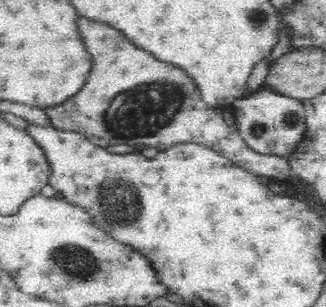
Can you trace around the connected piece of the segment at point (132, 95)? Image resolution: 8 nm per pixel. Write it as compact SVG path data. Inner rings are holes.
M78 16L76 26L78 26L84 48L91 56L90 76L86 78L86 84L80 88L80 92L74 94L68 102L43 109L49 118L50 125L58 127L60 130L73 130L83 135L86 134L92 144L102 148L108 148L110 144L132 144L132 146L146 144L146 146L154 146L158 150L166 150L175 144L195 142L211 148L218 154L224 154L236 166L245 168L252 174L277 178L279 181L292 175L287 157L260 154L252 150L237 132L236 124L231 122L227 116L223 116L222 112L216 112L214 108L210 108L202 102L198 88L182 70L154 60L150 54L146 54L144 50L138 50L130 40L126 40L124 34L120 34L118 30L114 30L102 22L94 22L92 19L88 20L86 17Z

